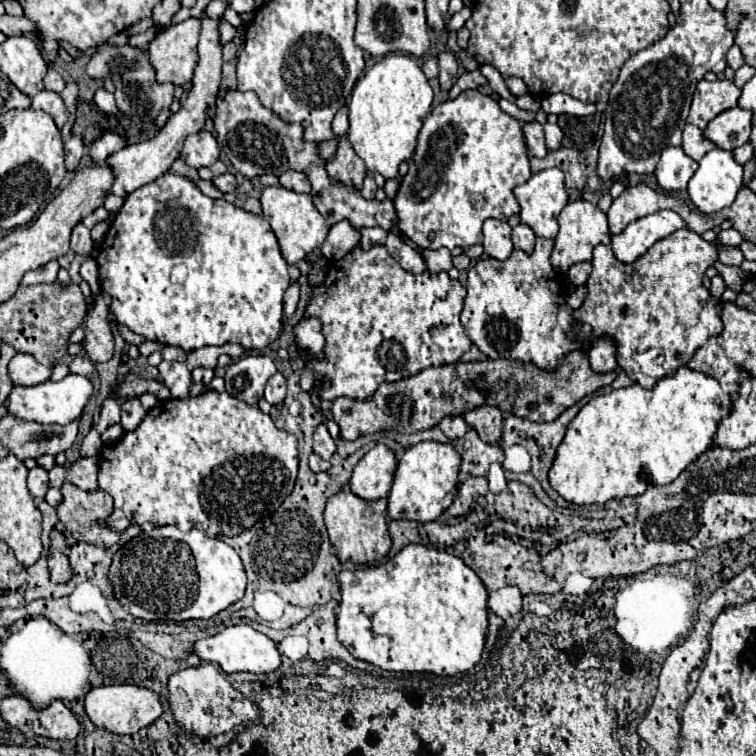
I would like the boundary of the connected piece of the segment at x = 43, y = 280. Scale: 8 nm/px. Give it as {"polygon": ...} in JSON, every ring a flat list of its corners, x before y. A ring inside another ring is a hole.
{"polygon":[[52,260,52,262,48,262,46,266,42,266,42,268,38,268,38,270,26,272,20,284,22,284,22,286,30,286,30,284,52,284,52,282,56,282,58,270,60,270,58,260]]}

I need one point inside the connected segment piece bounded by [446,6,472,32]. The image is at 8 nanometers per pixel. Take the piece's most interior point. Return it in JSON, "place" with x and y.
{"place":[459,19]}

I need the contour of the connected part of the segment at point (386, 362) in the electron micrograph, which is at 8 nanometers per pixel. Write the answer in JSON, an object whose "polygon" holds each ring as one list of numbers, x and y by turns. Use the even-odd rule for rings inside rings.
{"polygon":[[372,246,368,250,364,248,354,248,350,254,346,254,344,258,340,260,332,260,328,262,326,266,326,278,322,284,314,286,312,288,312,296,310,296,310,302,306,306,306,312,304,312,304,318,318,318,320,324,322,324,322,334,326,338,326,344,324,344,324,356,322,360,310,356,308,352,302,352,304,356,304,370,300,374,300,388,304,392,312,392,316,390,320,400,336,400,336,398,352,398,352,400,370,400,374,396,374,392,378,390,380,384,384,382,396,382,396,380,402,380,402,378,408,378,408,376,414,376,418,374,420,370,428,368,428,366,444,366,444,364,452,364,452,362,458,362,462,358,464,352,470,350,472,342,470,338,466,336,466,330,462,328,460,324,460,312,462,312,462,304,464,304,464,296,466,296,466,290,462,288,462,284,458,280,452,280,446,272,440,272,436,276,430,276,430,272,422,272,422,274,412,274,412,272,406,272,400,268,400,264,386,252,384,246]]}

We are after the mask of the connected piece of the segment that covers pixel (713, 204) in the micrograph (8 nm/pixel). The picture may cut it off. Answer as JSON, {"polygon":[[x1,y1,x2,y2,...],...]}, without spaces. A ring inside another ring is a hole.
{"polygon":[[714,148,712,152,708,152,700,160,700,166,694,172,694,176,690,178,686,192,688,192,688,198,698,212,714,214,714,212,720,212,720,210,728,208,734,202,740,188,742,188,742,166,738,166,734,162,732,152,722,150,722,148]]}

